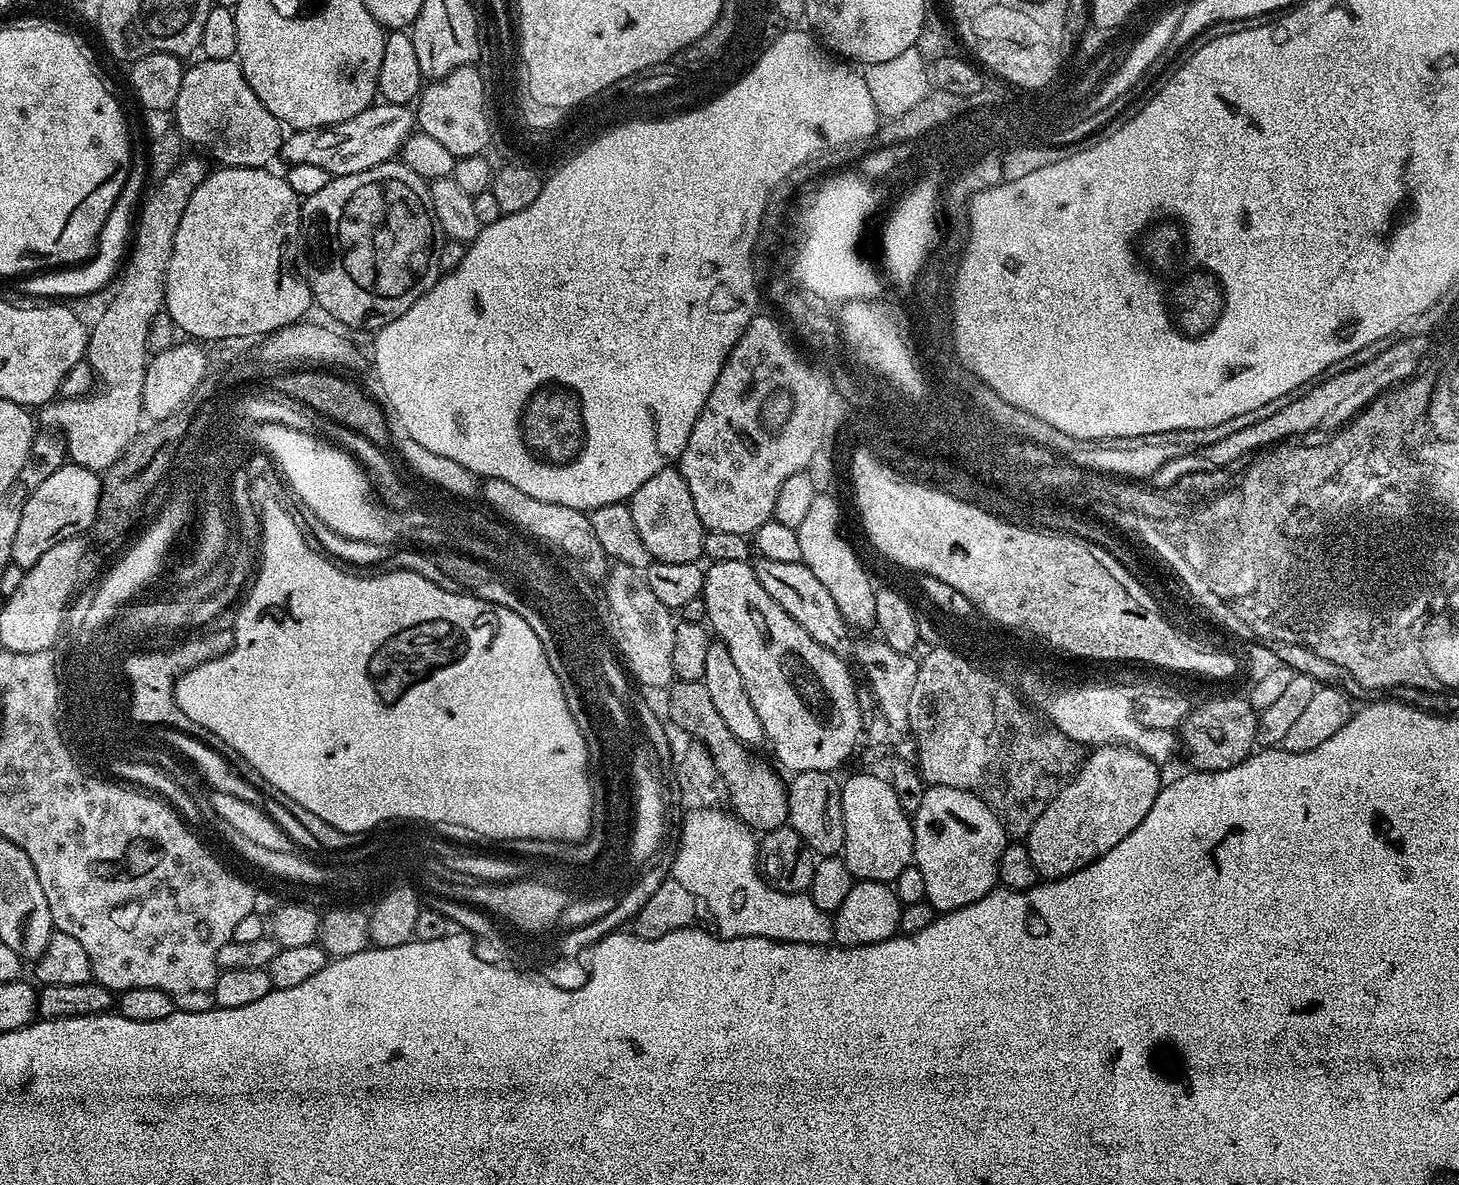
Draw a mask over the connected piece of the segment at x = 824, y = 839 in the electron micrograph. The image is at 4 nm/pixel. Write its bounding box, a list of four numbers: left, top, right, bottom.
[787,770,844,857]

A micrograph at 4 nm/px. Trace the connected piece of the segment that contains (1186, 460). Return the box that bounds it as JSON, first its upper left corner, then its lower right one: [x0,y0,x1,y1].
[1158,335,1424,489]

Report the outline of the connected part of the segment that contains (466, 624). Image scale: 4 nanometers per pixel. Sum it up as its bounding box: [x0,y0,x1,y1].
[175,513,592,842]

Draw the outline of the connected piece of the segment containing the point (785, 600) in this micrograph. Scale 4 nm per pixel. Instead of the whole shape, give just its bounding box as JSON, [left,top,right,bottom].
[752,556,856,658]

